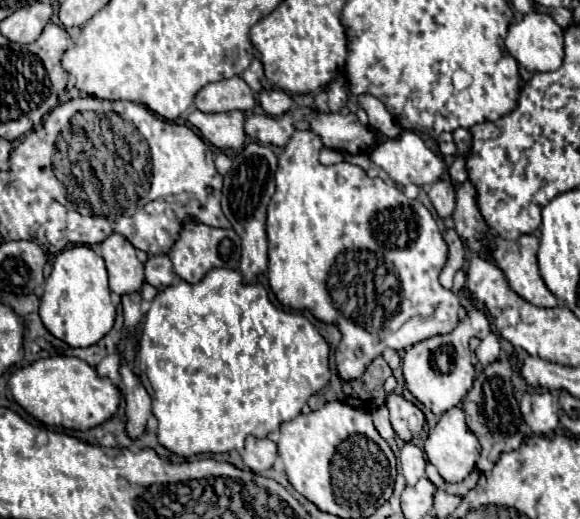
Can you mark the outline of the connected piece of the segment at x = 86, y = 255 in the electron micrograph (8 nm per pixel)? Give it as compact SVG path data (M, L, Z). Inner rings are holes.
M71 246L65 248L63 252L57 254L55 262L53 262L53 270L51 276L45 280L45 292L41 296L41 320L45 324L45 328L57 336L59 340L67 342L69 346L91 346L95 342L99 342L113 326L115 322L115 306L111 304L109 298L109 286L107 286L107 270L105 270L105 262L99 254L95 254L89 246Z

